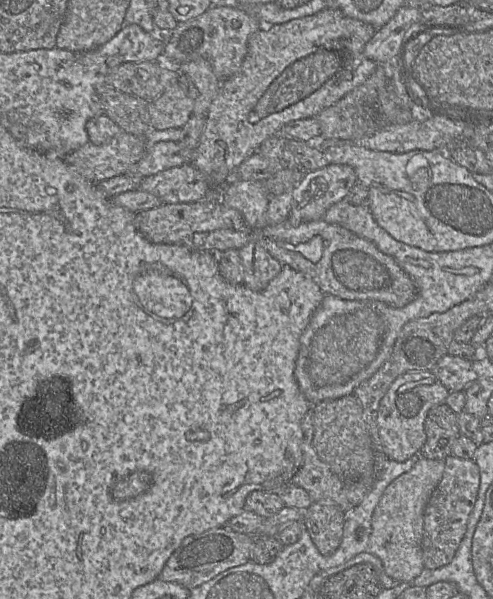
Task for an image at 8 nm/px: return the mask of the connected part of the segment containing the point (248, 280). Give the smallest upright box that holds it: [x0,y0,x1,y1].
[239,242,283,291]

